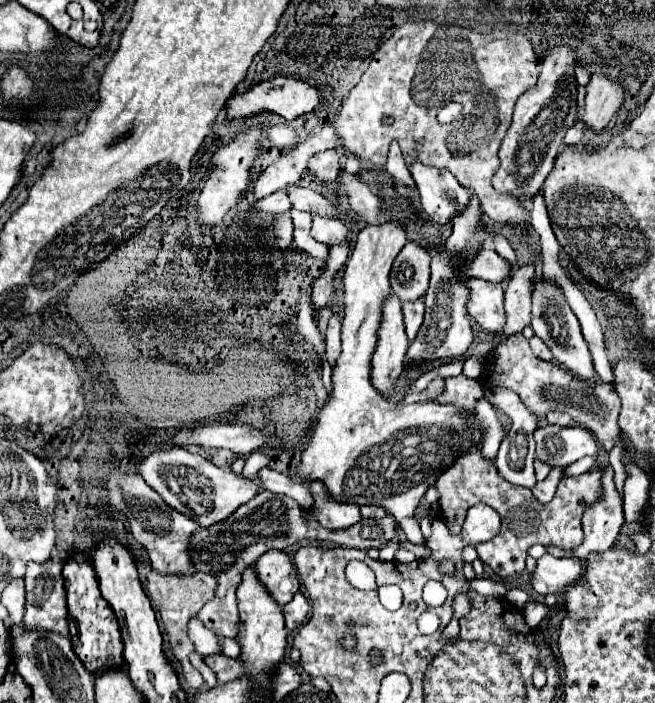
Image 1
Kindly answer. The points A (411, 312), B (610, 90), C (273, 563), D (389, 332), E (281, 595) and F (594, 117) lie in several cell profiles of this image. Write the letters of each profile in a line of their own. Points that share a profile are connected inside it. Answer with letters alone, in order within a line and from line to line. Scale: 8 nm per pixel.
A
B F
C E
D

